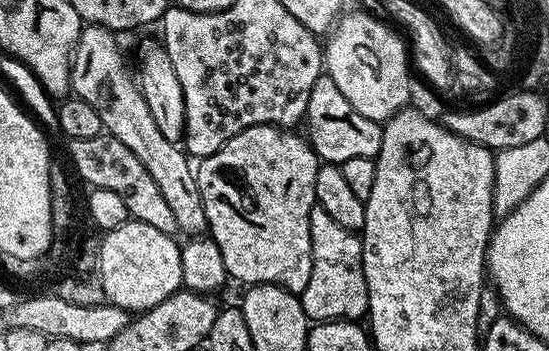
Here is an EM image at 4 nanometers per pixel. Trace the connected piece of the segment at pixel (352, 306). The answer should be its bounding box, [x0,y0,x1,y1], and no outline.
[300,204,368,323]

